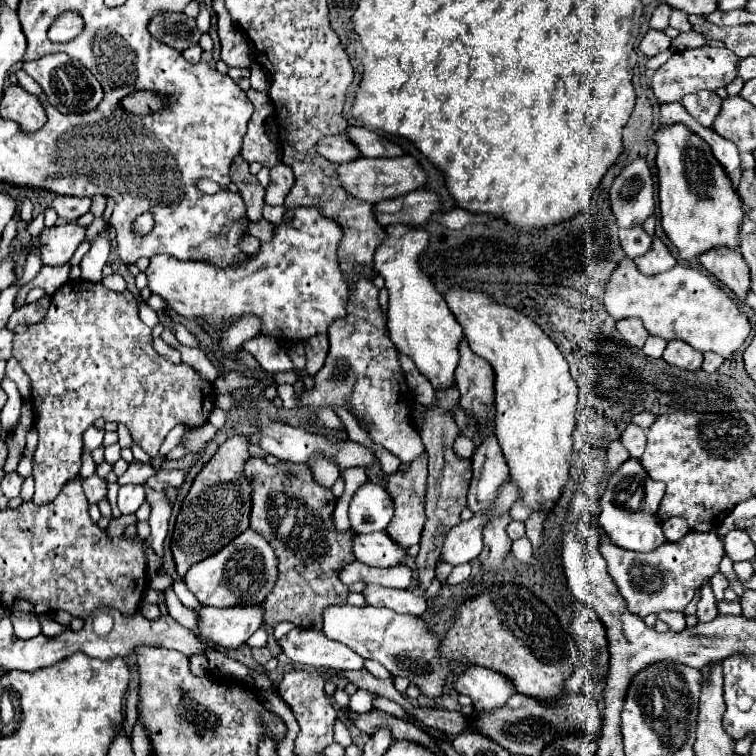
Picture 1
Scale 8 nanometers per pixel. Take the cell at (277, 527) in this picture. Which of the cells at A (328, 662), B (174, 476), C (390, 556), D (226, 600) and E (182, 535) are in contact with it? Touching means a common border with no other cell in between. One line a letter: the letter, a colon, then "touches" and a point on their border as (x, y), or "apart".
A: touches (308, 627)
B: apart
C: touches (350, 548)
D: touches (275, 557)
E: touches (250, 491)

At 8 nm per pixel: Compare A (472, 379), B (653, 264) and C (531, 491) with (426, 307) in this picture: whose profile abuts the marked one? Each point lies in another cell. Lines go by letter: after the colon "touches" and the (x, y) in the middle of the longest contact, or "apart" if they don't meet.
A: touches (458, 361)
B: apart
C: touches (454, 315)

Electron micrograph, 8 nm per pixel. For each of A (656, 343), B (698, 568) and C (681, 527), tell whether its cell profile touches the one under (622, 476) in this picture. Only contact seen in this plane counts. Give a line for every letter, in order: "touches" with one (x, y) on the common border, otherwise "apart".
A: apart
B: touches (631, 550)
C: touches (662, 531)

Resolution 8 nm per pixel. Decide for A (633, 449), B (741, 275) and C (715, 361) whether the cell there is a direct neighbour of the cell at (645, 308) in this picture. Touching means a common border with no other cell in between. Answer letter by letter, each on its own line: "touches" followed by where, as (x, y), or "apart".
A: apart
B: touches (708, 273)
C: touches (716, 354)

